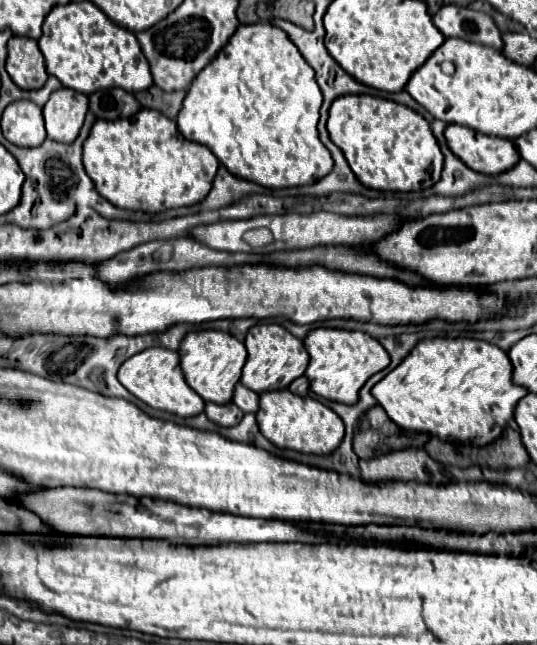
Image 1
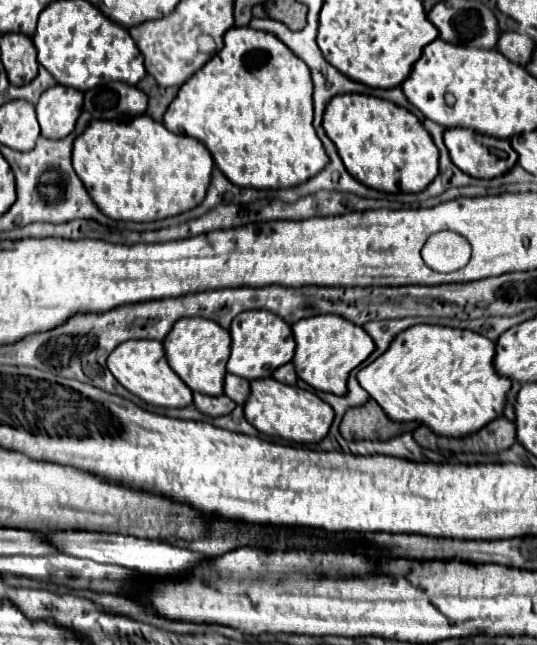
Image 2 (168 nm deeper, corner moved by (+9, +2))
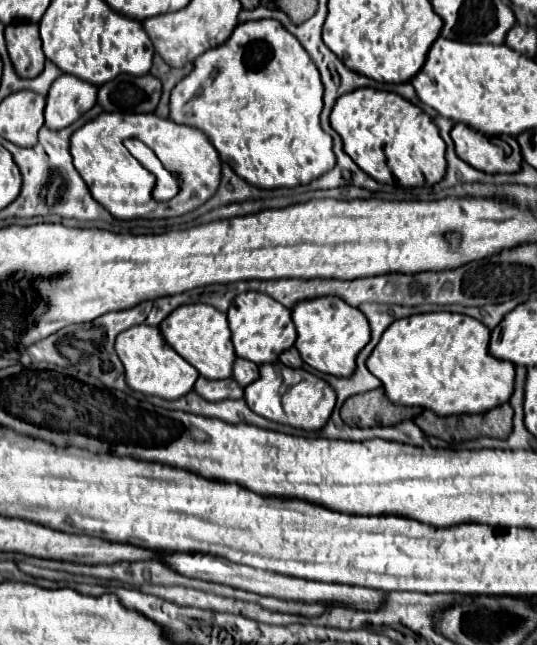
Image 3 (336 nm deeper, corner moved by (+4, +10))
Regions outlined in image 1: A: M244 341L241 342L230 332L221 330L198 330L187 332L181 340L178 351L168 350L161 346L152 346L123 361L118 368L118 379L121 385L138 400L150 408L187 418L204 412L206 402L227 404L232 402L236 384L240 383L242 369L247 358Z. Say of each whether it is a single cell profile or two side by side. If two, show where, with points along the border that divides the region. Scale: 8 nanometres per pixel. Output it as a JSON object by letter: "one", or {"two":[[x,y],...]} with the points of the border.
{"A":{"two":[[178,351],[179,366],[184,380],[205,402]]}}

